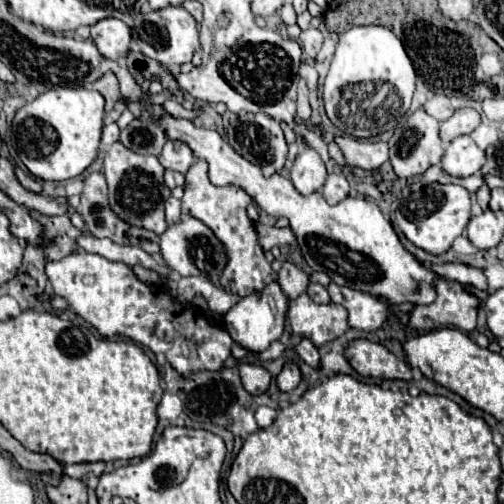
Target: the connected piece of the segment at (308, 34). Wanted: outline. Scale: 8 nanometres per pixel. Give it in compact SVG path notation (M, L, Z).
M311 27L311 29L307 29L307 31L301 31L301 35L299 35L299 45L303 47L303 51L309 55L309 57L317 57L317 53L319 53L319 49L321 49L321 45L323 45L323 33L319 31L319 29L315 29L315 27Z

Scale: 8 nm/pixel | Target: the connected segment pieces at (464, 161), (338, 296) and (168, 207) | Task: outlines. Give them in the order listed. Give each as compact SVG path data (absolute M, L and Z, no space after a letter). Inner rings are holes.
M461 135L445 149L441 165L453 177L469 177L485 165L485 151L481 151L469 135Z
M333 281L329 283L327 291L331 301L343 305L349 311L349 327L361 331L377 331L385 323L389 307L379 299L349 287L341 287Z
M169 197L165 201L165 215L167 215L167 223L177 223L181 215L181 201L175 197Z

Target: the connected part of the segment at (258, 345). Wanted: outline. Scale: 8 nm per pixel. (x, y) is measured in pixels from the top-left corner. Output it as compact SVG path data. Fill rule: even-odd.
M277 283L267 285L261 295L253 293L241 299L241 303L237 303L225 317L223 317L223 325L225 329L229 329L233 341L237 341L239 345L247 347L249 351L263 351L267 349L273 341L277 341L283 333L283 321L285 321L285 313L287 313L287 297L281 293Z

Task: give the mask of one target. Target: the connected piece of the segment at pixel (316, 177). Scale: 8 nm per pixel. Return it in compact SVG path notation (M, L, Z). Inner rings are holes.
M303 149L291 169L291 181L301 195L311 195L319 191L325 183L327 171L315 149Z

